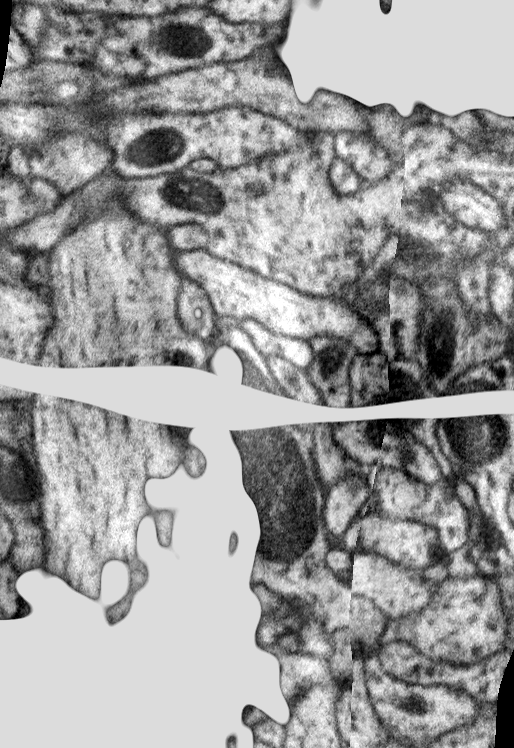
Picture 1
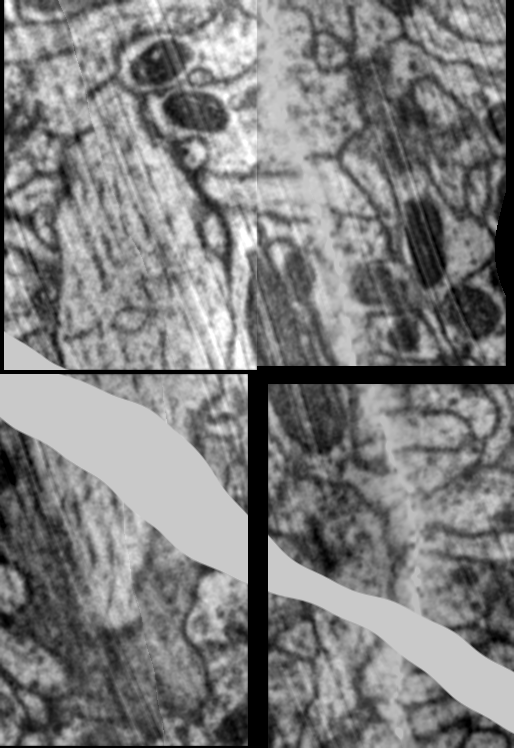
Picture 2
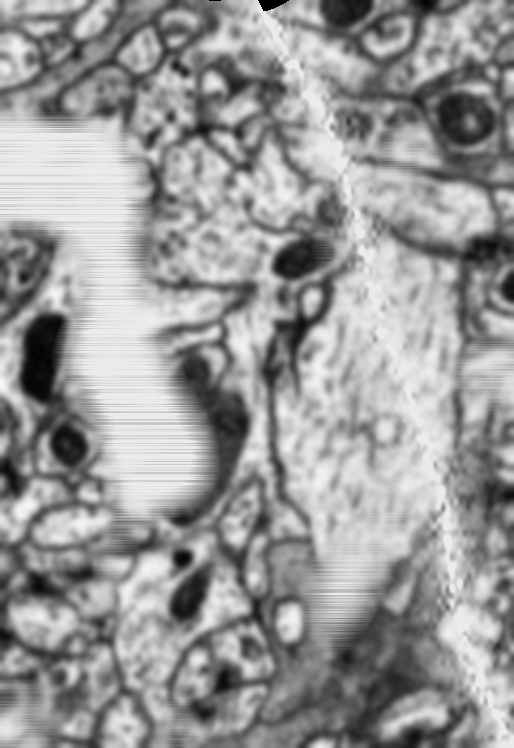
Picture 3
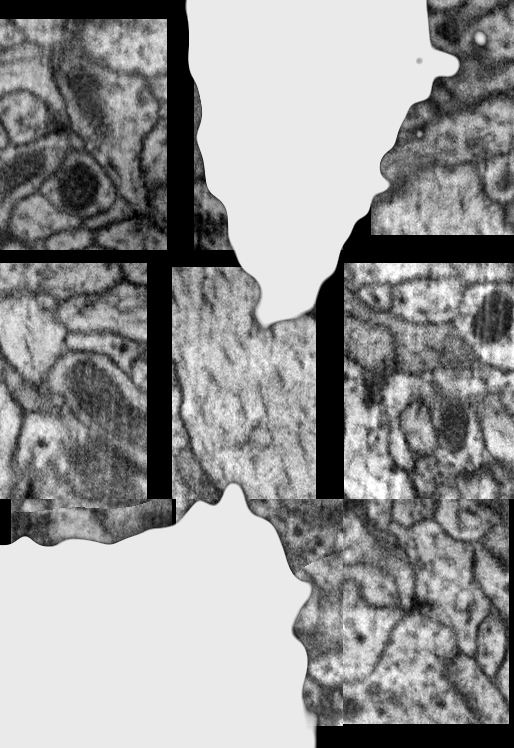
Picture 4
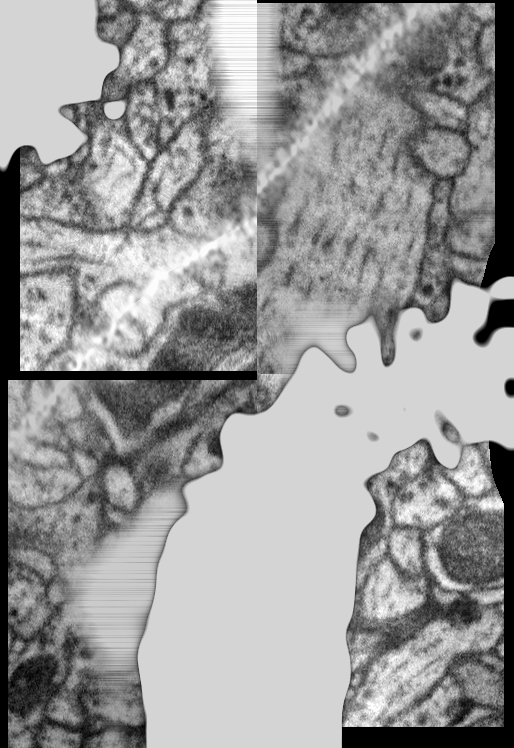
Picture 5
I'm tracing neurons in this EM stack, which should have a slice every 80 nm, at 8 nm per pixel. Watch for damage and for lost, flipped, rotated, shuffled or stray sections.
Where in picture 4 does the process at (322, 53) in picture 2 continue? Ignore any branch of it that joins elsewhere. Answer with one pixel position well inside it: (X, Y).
(491, 640)

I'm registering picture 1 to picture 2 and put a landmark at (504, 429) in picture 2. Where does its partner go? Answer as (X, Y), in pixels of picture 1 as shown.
(476, 545)

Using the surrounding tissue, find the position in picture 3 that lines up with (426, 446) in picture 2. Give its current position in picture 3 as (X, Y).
(72, 547)

